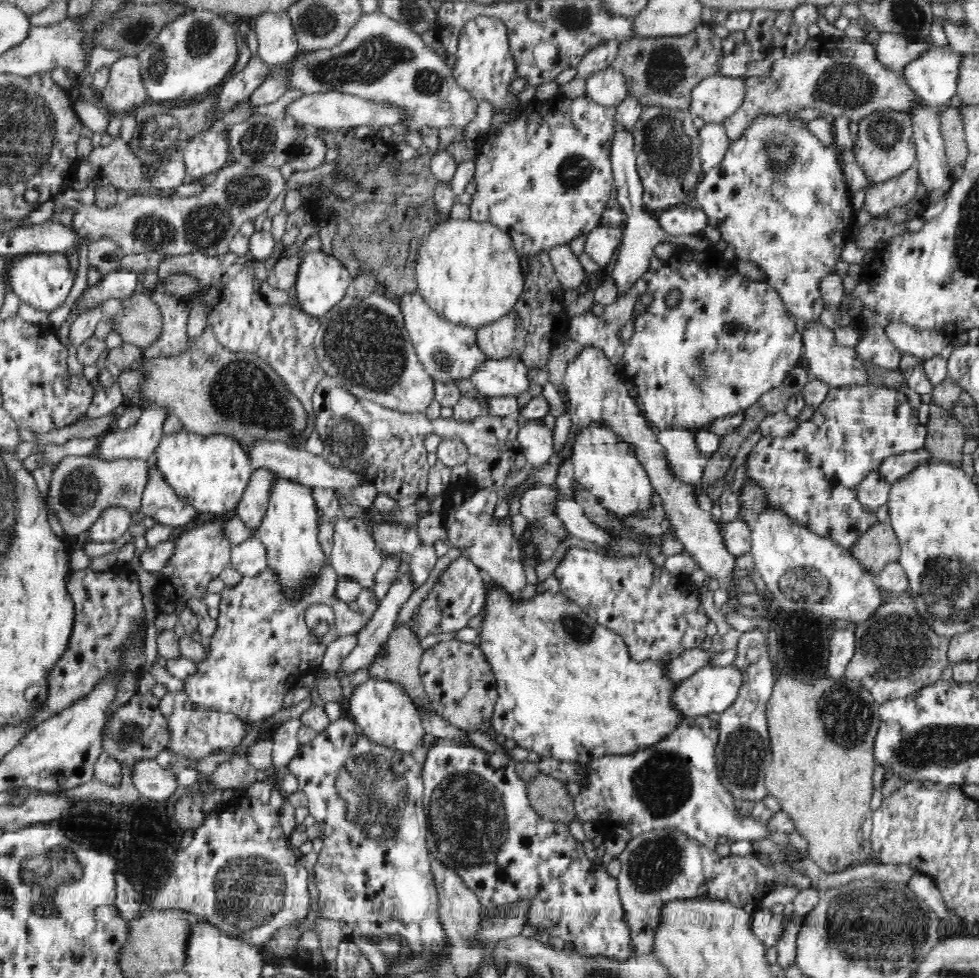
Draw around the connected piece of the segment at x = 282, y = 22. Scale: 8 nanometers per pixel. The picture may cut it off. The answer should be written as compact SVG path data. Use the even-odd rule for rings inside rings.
M264 12L250 24L257 36L257 52L266 64L281 65L299 49L291 18L286 16L286 12Z

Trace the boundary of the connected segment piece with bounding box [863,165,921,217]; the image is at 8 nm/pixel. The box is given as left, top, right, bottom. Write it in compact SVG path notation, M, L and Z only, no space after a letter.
M916 165L894 178L870 184L865 192L863 209L871 216L881 217L890 208L906 206L918 190L919 172Z

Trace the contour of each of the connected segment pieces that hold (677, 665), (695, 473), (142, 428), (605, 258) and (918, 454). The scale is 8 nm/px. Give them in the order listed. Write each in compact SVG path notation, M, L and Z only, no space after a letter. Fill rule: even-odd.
M696 647L683 650L680 656L668 662L666 671L675 682L682 682L696 674L700 668L708 666L712 658L714 658L714 652L710 649Z
M664 429L658 431L658 441L666 448L674 473L687 484L699 483L708 458L696 448L696 433L688 429Z
M147 404L135 425L100 436L97 452L106 459L124 456L152 461L154 449L164 435L162 426L168 416L170 407Z
M623 226L612 229L598 227L587 234L584 251L603 269L614 258L624 236Z
M924 446L899 455L889 456L880 464L880 468L876 471L880 471L886 480L894 484L907 478L906 476L910 472L914 472L918 466L922 466L924 462L928 462L931 459L934 460L932 451L928 451Z

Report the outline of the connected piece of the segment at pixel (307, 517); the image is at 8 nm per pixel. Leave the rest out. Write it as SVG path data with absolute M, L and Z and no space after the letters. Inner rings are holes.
M278 478L272 488L266 516L261 520L256 535L267 550L267 568L273 572L277 586L285 600L298 602L308 594L308 590L318 584L322 570L326 569L329 556L324 553L318 539L318 518L321 514L316 506L311 489Z

